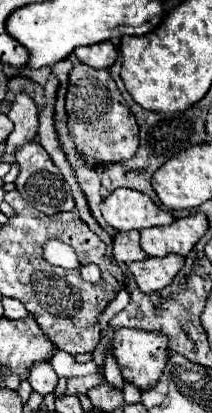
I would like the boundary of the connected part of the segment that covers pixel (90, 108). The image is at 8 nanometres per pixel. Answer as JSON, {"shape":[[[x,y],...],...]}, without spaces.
{"shape":[[[86,64],[72,68],[66,92],[66,120],[76,152],[94,168],[126,162],[138,150],[138,124],[108,70],[96,70]]]}

